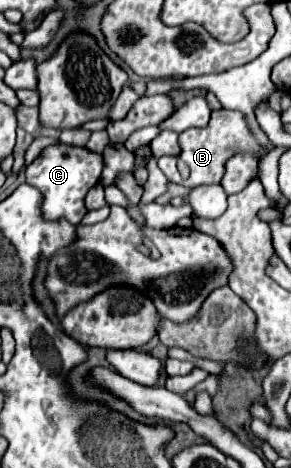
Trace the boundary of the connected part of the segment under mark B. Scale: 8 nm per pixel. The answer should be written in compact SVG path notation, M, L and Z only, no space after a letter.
M214 110L212 118L208 122L208 126L204 128L188 128L180 134L180 148L182 154L178 158L174 156L160 156L158 158L158 168L166 174L166 178L170 182L182 184L186 188L196 188L196 186L206 186L206 184L220 184L224 170L226 170L226 162L240 152L248 152L252 154L256 160L262 160L268 150L264 150L254 132L248 126L248 120L242 112L236 110Z

